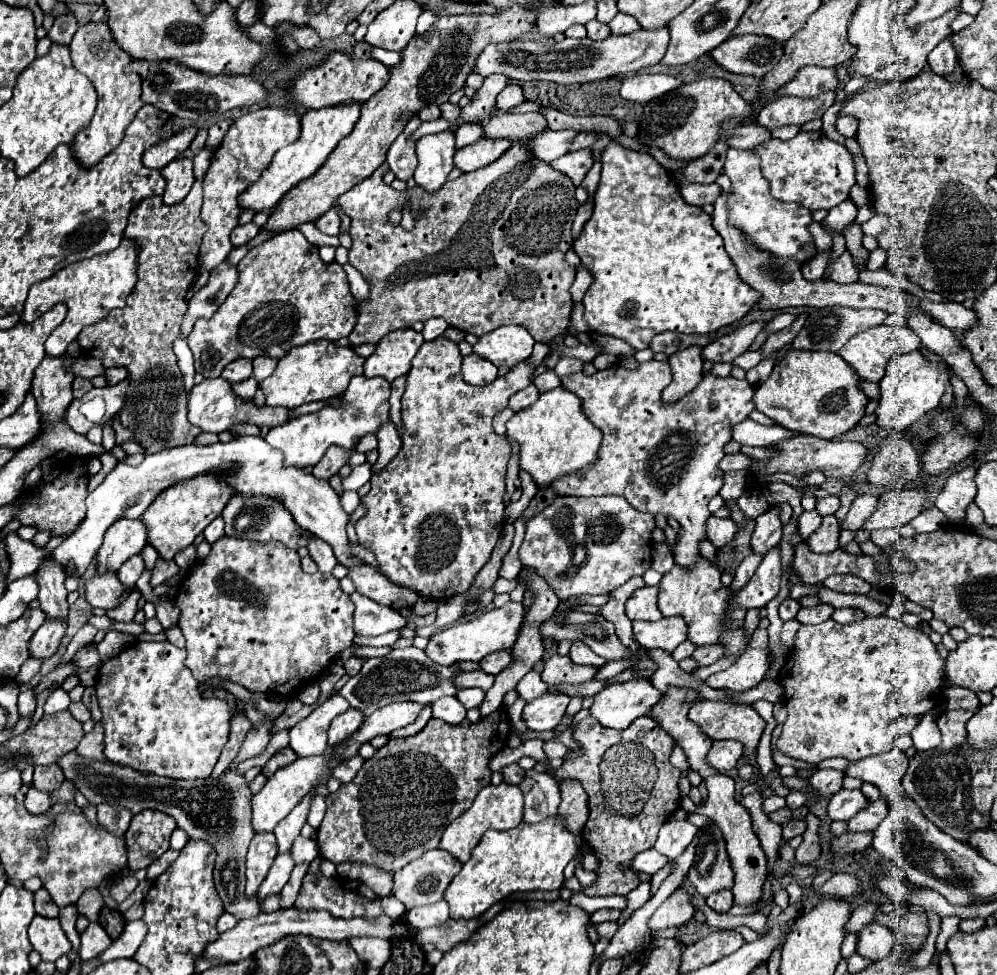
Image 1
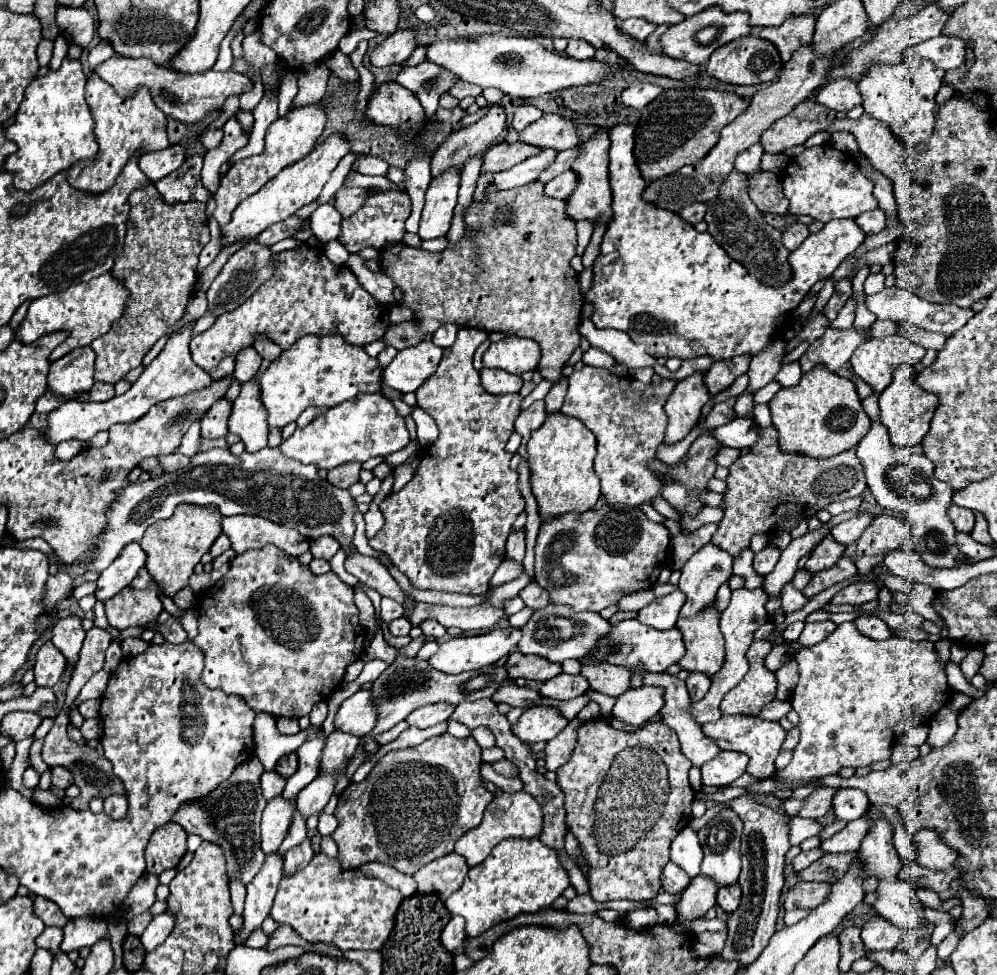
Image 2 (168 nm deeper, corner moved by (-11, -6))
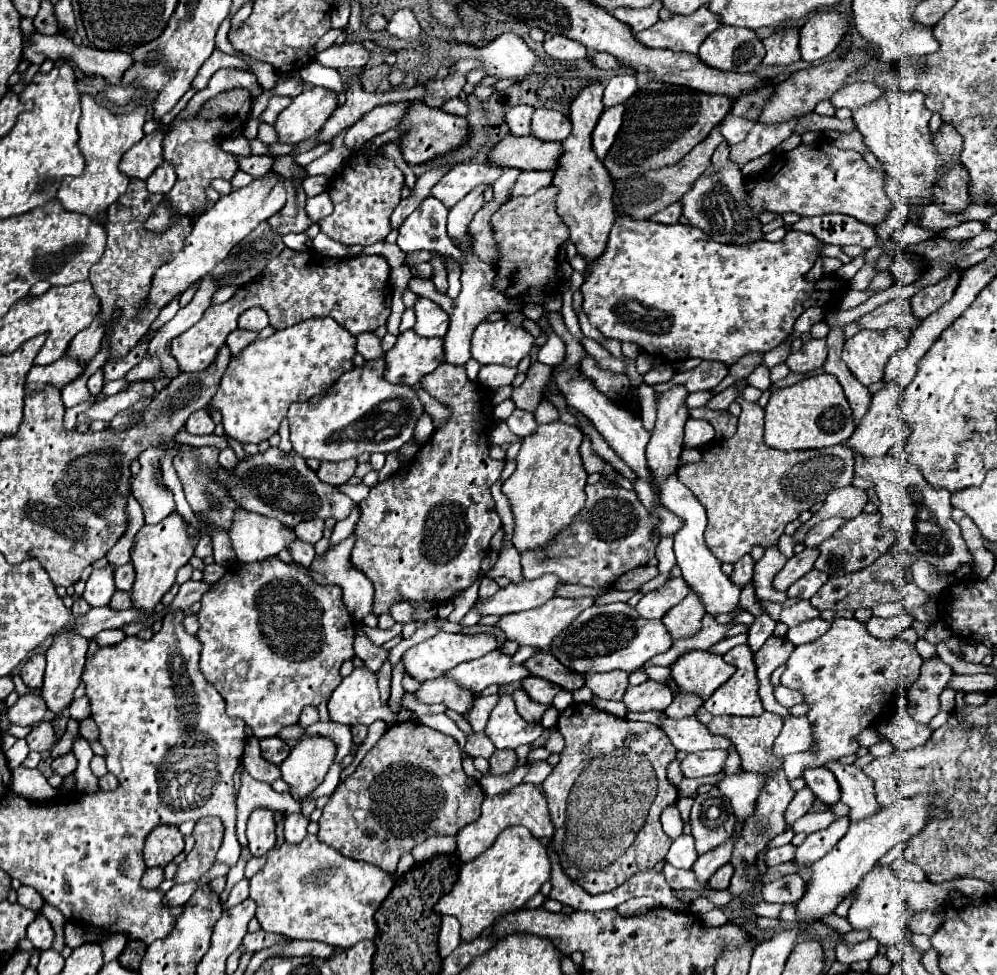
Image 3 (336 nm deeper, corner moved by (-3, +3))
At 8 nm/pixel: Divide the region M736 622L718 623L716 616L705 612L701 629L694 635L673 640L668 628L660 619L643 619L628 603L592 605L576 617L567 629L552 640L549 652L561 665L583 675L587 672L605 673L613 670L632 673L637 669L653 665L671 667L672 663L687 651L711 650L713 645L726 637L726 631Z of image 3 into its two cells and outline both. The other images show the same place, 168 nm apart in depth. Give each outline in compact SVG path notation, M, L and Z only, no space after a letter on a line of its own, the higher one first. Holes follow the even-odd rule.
M628 603L592 605L576 617L567 629L552 640L549 652L561 665L583 675L587 672L605 673L613 670L632 673L644 668L655 655L668 651L673 645L668 628L660 619L643 619Z
M705 612L699 632L689 637L673 640L673 645L668 651L655 655L652 660L645 663L644 667L652 667L653 665L671 667L672 663L687 651L711 650L713 645L726 637L726 631L734 627L735 624L734 621L726 624L718 623L716 616Z

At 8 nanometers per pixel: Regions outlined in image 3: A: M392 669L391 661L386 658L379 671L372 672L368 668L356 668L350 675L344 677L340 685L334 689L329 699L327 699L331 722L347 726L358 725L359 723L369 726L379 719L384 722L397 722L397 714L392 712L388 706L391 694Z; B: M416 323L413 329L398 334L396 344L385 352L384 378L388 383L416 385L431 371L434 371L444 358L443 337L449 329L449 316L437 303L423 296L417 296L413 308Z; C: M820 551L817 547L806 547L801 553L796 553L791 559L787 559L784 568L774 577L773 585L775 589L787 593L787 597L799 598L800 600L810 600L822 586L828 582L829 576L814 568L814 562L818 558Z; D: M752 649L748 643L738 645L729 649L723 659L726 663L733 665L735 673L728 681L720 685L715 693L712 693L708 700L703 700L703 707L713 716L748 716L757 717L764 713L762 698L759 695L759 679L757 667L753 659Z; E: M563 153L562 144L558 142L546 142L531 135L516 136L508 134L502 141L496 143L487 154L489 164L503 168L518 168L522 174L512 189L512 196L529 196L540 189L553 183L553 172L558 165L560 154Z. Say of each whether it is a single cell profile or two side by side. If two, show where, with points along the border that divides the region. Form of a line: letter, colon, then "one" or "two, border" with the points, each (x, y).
A: two, border (375, 672), (380, 700), (387, 706)
B: two, border (413, 329), (421, 336), (438, 336), (442, 338)
C: two, border (813, 568), (796, 580), (786, 591)
D: one
E: two, border (522, 172), (536, 169), (546, 169), (552, 172)

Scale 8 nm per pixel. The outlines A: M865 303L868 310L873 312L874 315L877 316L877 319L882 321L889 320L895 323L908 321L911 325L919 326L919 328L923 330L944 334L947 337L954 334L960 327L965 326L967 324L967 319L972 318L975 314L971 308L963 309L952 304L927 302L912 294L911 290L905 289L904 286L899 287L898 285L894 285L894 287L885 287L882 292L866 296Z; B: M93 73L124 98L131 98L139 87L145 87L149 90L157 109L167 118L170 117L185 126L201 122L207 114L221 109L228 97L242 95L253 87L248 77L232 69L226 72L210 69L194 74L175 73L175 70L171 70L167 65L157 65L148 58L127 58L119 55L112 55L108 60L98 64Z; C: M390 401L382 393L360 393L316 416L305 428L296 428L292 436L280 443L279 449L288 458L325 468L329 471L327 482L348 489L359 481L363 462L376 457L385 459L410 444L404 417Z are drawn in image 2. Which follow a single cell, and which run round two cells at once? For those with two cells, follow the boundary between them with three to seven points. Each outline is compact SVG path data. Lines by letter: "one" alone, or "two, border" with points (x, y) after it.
A: one
B: one
C: two, border (361, 464), (356, 461), (348, 461), (334, 466), (329, 471)

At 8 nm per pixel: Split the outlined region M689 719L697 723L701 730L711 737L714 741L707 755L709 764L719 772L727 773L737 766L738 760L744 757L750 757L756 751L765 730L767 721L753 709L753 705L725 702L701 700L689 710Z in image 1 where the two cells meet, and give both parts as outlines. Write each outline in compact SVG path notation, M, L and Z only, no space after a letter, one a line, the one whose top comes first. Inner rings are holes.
M701 700L689 710L689 719L697 723L701 730L711 737L713 741L732 739L740 740L744 744L744 757L750 757L756 751L765 730L767 721L753 709L753 705L738 703L738 702L725 702L725 701L712 701Z
M732 739L714 741L707 755L709 764L723 773L735 768L741 758L744 758L744 744Z

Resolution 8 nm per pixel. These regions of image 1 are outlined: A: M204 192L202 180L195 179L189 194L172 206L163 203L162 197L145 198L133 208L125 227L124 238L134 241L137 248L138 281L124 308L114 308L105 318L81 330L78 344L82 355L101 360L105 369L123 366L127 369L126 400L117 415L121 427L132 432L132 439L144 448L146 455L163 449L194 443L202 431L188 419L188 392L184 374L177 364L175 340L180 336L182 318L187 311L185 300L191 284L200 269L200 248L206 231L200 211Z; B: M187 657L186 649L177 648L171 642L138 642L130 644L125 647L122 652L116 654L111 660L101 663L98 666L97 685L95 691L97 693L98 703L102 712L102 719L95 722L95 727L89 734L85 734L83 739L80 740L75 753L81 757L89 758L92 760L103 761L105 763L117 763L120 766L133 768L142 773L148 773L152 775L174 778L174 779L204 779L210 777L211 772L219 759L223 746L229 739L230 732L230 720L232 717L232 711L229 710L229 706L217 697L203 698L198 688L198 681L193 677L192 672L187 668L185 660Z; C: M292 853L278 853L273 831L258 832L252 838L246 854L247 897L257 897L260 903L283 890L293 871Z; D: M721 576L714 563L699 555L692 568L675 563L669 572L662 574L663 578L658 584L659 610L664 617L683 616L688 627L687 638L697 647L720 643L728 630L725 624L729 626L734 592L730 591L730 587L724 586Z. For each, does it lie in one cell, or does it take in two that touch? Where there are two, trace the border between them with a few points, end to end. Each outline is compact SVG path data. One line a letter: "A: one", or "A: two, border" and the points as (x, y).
A: one
B: two, border (102, 718), (103, 754), (111, 762)
C: two, border (278, 853), (265, 877), (258, 885), (256, 896)
D: one

